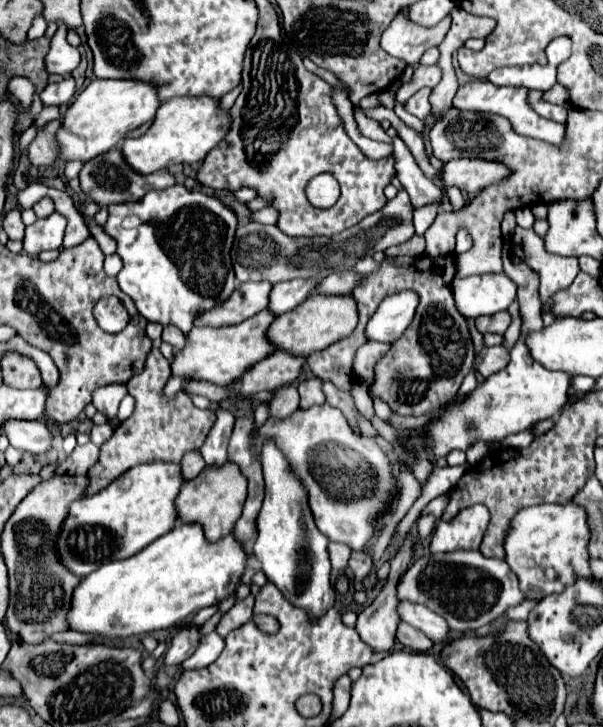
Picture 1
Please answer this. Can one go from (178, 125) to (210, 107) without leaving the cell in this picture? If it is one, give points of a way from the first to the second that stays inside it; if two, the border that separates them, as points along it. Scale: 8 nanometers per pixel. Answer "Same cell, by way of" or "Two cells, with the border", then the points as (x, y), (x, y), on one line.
Same cell, by way of (190, 112)

